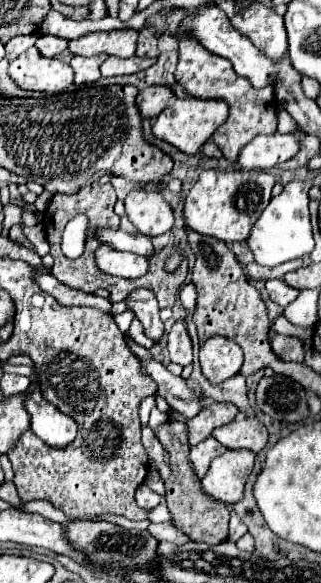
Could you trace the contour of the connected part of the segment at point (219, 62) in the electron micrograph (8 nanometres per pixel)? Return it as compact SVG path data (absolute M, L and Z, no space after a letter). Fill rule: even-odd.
M179 41L179 65L175 69L175 79L187 89L189 95L199 99L223 99L229 103L229 119L213 133L213 141L221 147L227 161L235 163L241 149L259 133L275 133L277 131L277 101L271 85L263 89L255 89L245 77L233 73L229 61L205 53L201 45L195 41Z

